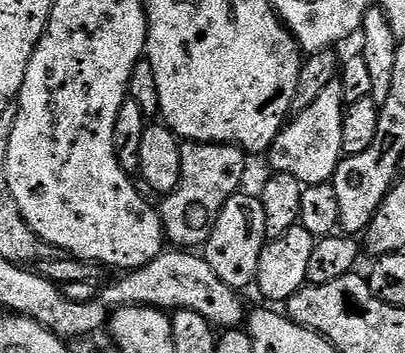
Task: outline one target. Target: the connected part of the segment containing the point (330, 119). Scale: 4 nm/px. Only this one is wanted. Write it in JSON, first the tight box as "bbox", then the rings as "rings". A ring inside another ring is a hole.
{"bbox":[266,79,345,186],"rings":[[[337,79],[327,85],[326,91],[322,91],[306,111],[295,114],[280,130],[266,154],[266,160],[273,165],[271,168],[277,173],[294,175],[304,186],[331,182],[344,157],[342,119],[345,108],[342,83]]]}

